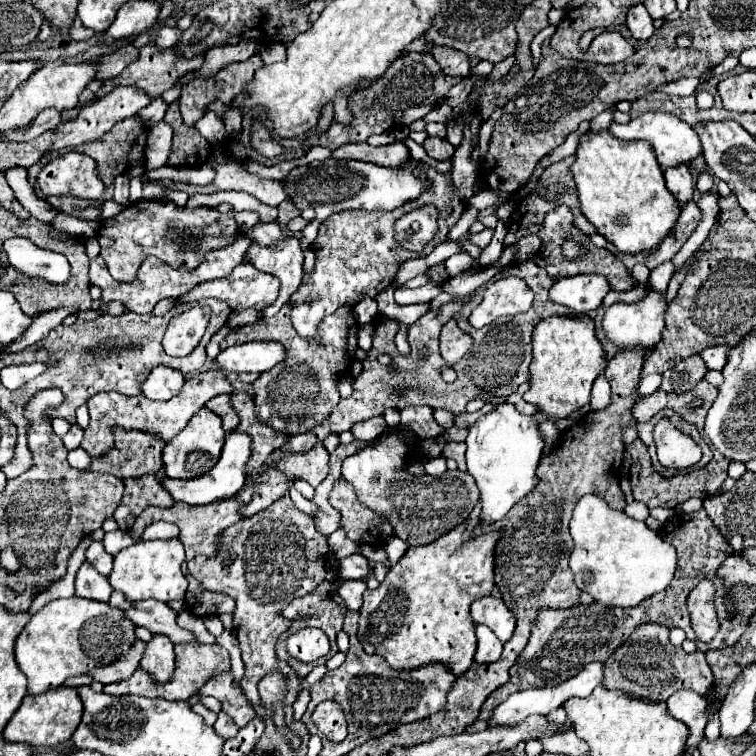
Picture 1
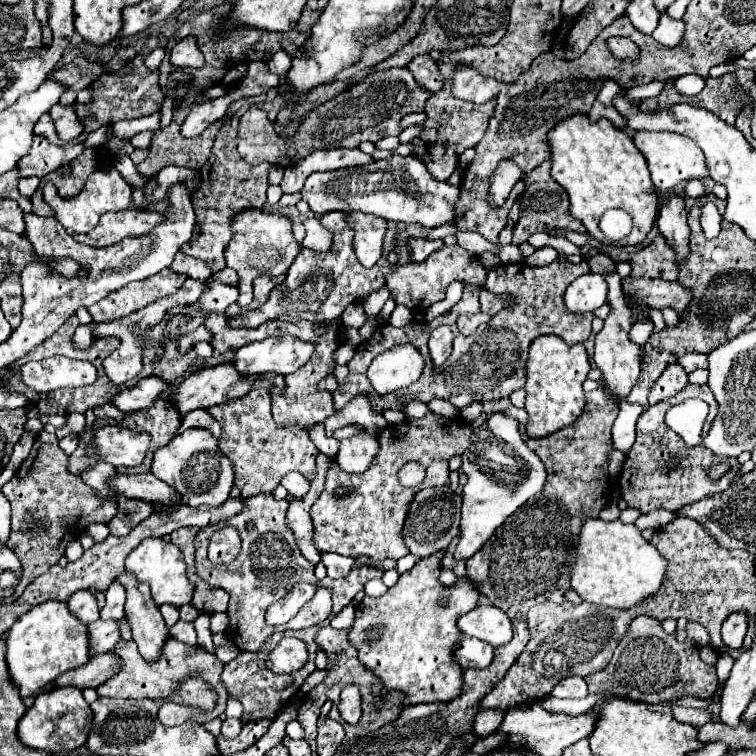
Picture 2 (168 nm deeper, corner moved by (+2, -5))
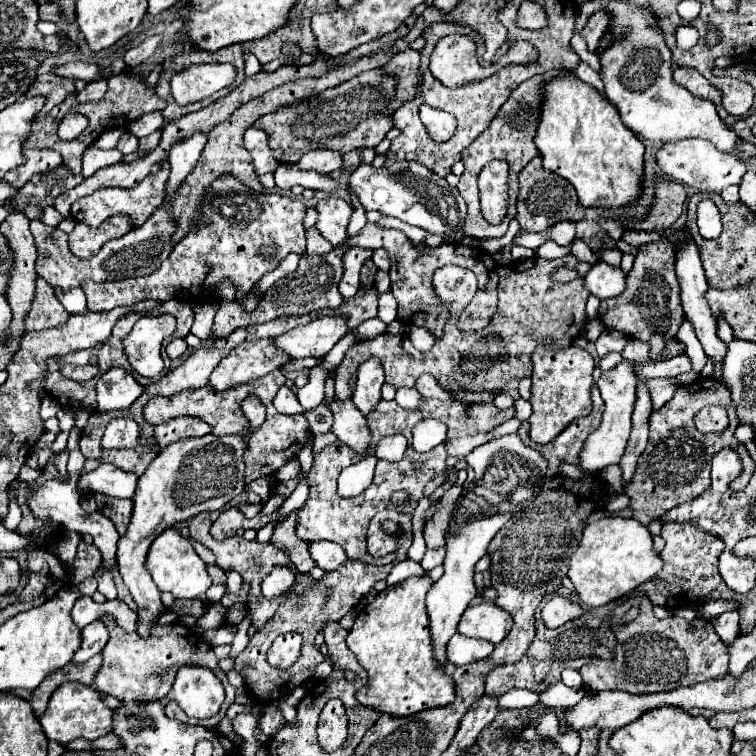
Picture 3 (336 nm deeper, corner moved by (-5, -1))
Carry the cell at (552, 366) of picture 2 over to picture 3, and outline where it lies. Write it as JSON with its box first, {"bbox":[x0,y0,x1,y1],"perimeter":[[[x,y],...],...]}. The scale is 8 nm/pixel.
{"bbox":[529,346,595,444],"perimeter":[[[539,346],[533,356],[533,384],[531,398],[533,414],[529,418],[531,424],[531,440],[537,444],[551,442],[561,430],[565,430],[575,418],[583,418],[591,414],[591,384],[593,384],[593,368],[595,362],[591,354],[579,346],[557,348],[557,346]]]}

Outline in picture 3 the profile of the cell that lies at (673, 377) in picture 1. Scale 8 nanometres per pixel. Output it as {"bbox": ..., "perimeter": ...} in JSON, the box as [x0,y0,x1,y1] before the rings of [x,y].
{"bbox":[647,378,679,410],"perimeter":[[[655,378],[655,380],[647,380],[647,384],[651,392],[653,410],[659,410],[665,402],[669,402],[669,398],[673,398],[675,390],[679,388],[677,378]]]}

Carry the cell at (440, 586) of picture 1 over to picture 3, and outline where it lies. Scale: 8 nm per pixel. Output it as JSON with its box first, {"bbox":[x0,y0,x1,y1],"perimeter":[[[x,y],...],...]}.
{"bbox":[347,576,455,716],"perimeter":[[[411,576],[395,586],[387,586],[357,616],[353,628],[349,630],[347,646],[351,652],[355,652],[359,664],[367,670],[367,686],[355,694],[363,706],[371,706],[379,712],[393,716],[405,716],[427,708],[447,706],[455,700],[455,682],[451,676],[445,674],[445,670],[439,670],[439,662],[433,654],[433,638],[425,608],[425,594],[431,590],[431,586],[433,580],[429,576]]]}

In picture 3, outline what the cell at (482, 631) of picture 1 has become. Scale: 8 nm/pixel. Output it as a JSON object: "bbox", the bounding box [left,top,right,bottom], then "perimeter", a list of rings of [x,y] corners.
{"bbox":[447,634,495,666],"perimeter":[[[455,634],[447,642],[447,660],[453,662],[455,666],[463,666],[463,664],[487,658],[493,652],[493,648],[495,646],[487,640],[475,640],[463,634]]]}

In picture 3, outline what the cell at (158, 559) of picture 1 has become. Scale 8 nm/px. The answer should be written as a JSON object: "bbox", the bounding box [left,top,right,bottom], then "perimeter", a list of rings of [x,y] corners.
{"bbox":[145,528,211,598],"perimeter":[[[175,528],[165,530],[163,534],[159,534],[153,540],[153,544],[147,552],[145,566],[147,566],[149,574],[153,576],[157,588],[161,592],[171,592],[175,598],[201,598],[211,586],[211,578],[205,570],[205,562],[197,556],[191,542],[185,540]]]}

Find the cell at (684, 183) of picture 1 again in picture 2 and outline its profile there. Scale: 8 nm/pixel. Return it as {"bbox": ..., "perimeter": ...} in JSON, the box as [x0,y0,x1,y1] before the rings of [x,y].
{"bbox":[658,196,690,264],"perimeter":[[[674,196],[666,200],[660,218],[658,218],[658,230],[666,238],[668,246],[674,250],[676,264],[682,264],[688,258],[688,242],[690,242],[690,226],[686,222],[686,210],[684,200],[680,196]]]}

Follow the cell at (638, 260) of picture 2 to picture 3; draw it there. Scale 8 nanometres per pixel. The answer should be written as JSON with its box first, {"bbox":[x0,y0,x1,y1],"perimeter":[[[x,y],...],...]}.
{"bbox":[599,240,683,358],"perimeter":[[[669,240],[649,242],[637,248],[633,274],[627,276],[627,288],[613,298],[607,298],[599,306],[599,316],[607,326],[613,326],[627,336],[649,340],[653,344],[651,358],[659,356],[663,342],[673,338],[677,326],[683,320],[683,308],[679,300],[679,282],[675,274],[675,246]]]}

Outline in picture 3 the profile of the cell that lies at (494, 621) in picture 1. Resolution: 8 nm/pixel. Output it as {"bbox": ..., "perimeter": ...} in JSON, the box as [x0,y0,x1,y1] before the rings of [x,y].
{"bbox":[459,604,513,644],"perimeter":[[[477,604],[469,606],[459,622],[459,632],[463,636],[481,638],[491,644],[499,644],[511,630],[513,618],[497,604]]]}

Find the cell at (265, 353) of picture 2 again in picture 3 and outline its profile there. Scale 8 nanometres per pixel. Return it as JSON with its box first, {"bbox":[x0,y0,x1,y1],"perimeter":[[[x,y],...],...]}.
{"bbox":[273,316,347,360],"perimeter":[[[323,316],[311,324],[305,324],[305,326],[297,326],[293,330],[289,330],[287,334],[281,334],[281,336],[275,336],[273,338],[273,344],[277,350],[285,352],[291,360],[301,360],[301,358],[323,358],[347,332],[347,326],[345,326],[345,320],[339,318],[339,316]]]}

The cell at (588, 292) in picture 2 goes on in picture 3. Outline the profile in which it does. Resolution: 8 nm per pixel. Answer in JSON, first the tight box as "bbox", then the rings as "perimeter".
{"bbox":[583,262,625,300],"perimeter":[[[597,262],[583,278],[583,286],[589,294],[597,296],[599,300],[607,300],[617,296],[625,288],[625,272],[621,268],[613,268],[605,262]]]}

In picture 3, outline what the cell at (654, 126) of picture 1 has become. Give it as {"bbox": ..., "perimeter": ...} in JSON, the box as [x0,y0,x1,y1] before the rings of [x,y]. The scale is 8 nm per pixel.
{"bbox":[655,138,745,192],"perimeter":[[[683,138],[677,142],[665,142],[655,158],[659,170],[665,176],[669,176],[679,184],[695,186],[701,192],[721,192],[729,184],[739,184],[741,176],[745,174],[743,164],[737,158],[719,152],[711,142],[703,138]]]}

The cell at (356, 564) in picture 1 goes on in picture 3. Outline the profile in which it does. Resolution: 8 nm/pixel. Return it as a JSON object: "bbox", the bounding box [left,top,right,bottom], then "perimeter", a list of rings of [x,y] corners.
{"bbox":[309,542,347,572],"perimeter":[[[311,542],[309,550],[311,550],[311,556],[315,558],[317,566],[321,566],[327,572],[337,570],[341,564],[347,562],[345,550],[335,542]]]}

